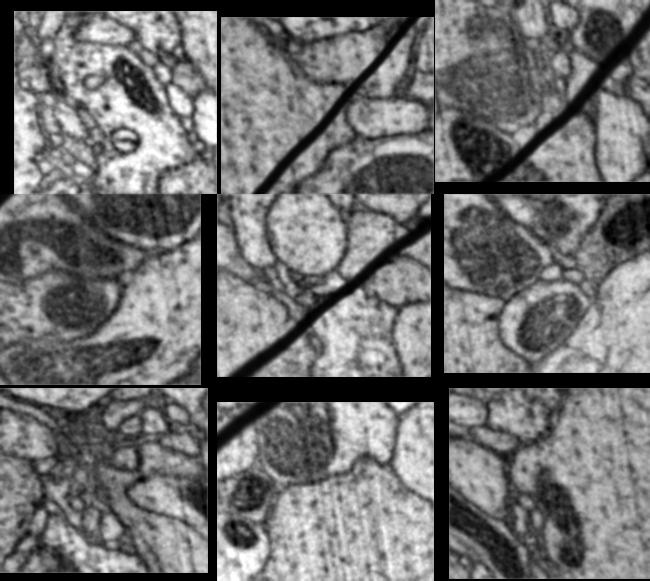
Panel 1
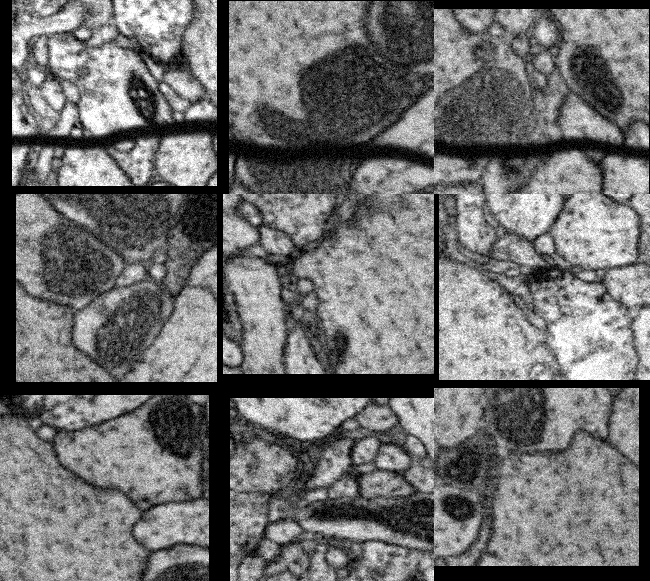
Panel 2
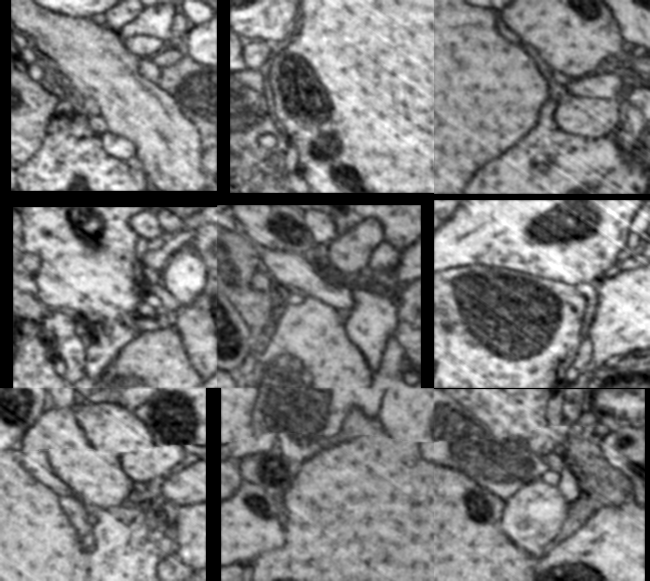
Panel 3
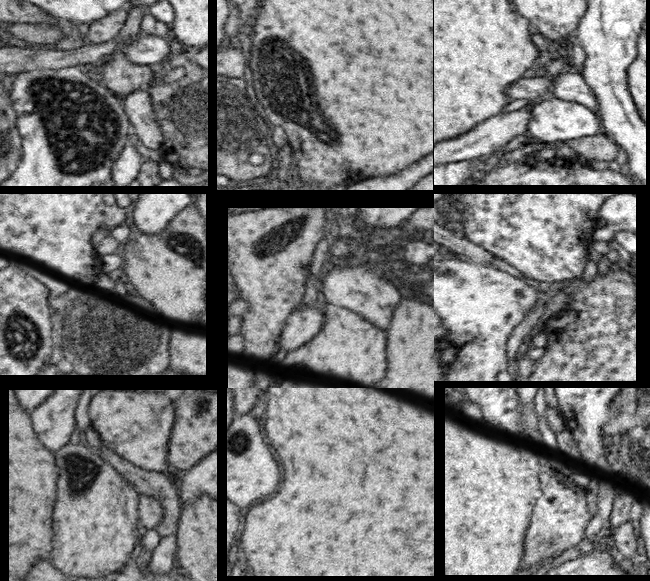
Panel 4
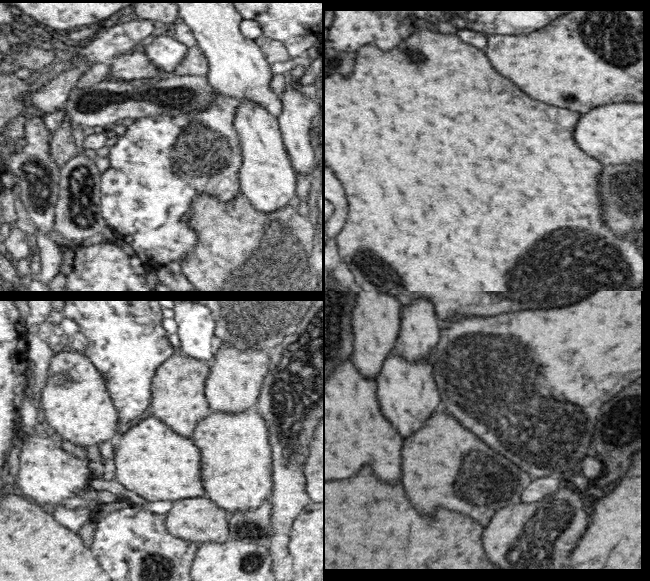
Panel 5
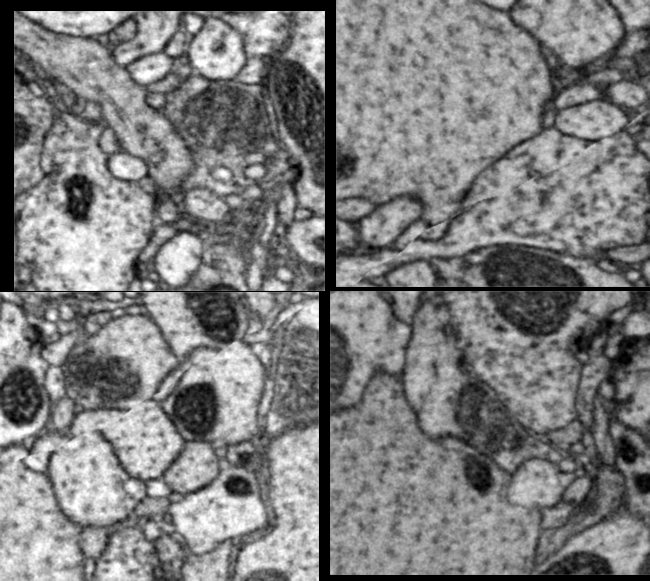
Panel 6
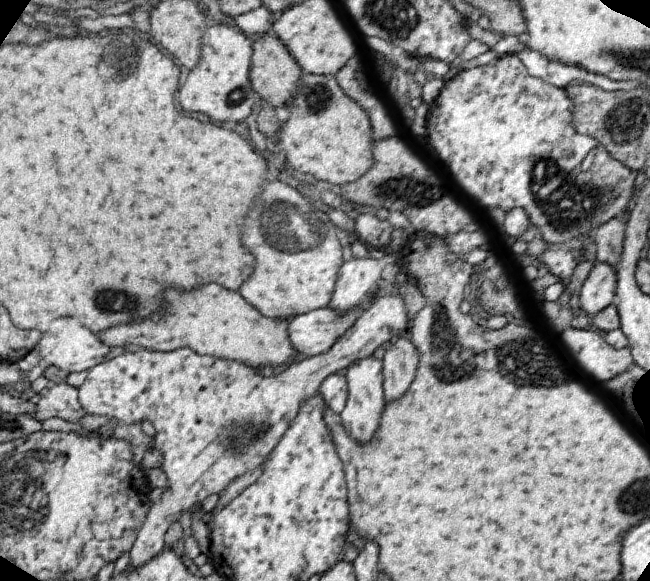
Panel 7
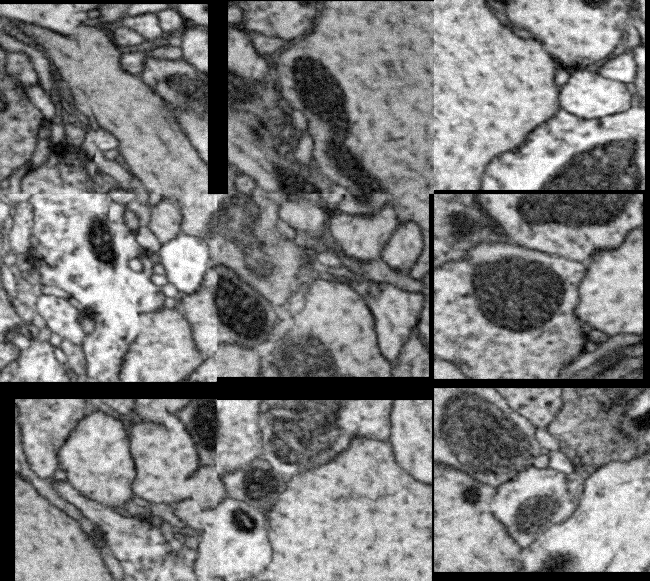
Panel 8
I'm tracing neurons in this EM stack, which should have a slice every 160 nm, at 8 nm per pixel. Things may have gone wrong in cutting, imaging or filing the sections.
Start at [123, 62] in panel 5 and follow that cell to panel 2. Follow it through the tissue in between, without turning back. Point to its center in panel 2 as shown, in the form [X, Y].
[381, 483]

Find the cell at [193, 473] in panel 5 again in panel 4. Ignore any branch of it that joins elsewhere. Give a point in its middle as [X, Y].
[136, 425]

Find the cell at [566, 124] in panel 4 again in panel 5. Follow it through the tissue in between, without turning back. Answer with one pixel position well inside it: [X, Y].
[615, 133]

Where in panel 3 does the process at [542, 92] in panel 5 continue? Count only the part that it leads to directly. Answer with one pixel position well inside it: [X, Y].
[572, 29]

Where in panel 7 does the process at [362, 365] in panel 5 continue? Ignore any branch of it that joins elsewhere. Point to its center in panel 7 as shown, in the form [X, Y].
[360, 414]

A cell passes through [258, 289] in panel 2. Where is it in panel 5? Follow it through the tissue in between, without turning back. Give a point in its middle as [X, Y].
[268, 178]

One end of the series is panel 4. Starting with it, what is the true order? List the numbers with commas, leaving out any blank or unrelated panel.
4, 7, 6, 3, 8, 1, 2, 5

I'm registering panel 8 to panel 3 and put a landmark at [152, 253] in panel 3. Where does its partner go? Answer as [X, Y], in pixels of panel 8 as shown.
[149, 223]

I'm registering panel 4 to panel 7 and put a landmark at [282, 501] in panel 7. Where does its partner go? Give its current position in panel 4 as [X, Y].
[512, 220]

